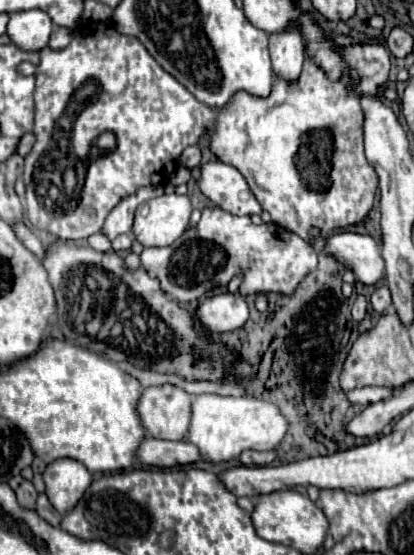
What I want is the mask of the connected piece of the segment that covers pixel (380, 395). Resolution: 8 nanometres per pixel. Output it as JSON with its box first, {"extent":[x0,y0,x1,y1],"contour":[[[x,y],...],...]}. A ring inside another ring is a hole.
{"extent":[347,387,393,405],"contour":[[[388,387],[356,388],[347,394],[347,398],[351,404],[367,405],[388,398],[392,395],[393,390]]]}

